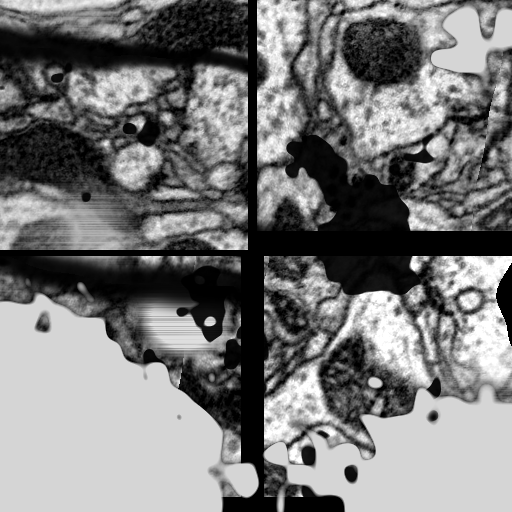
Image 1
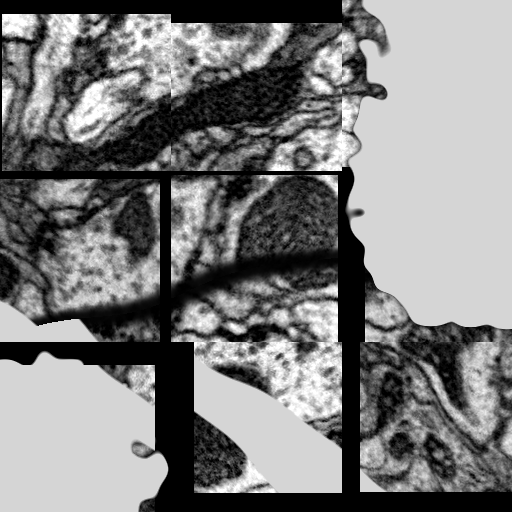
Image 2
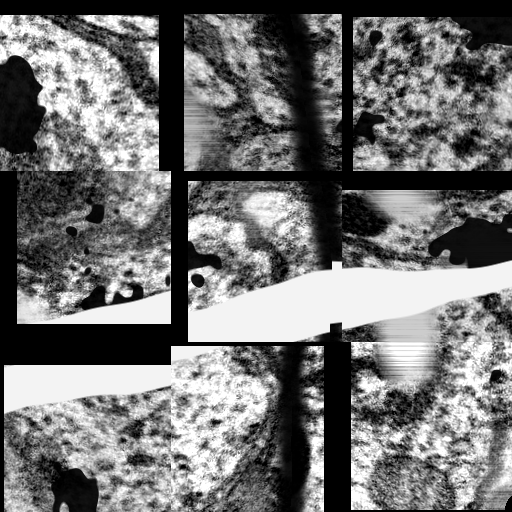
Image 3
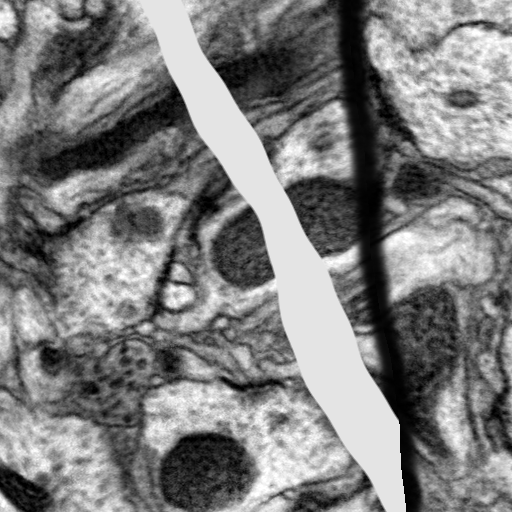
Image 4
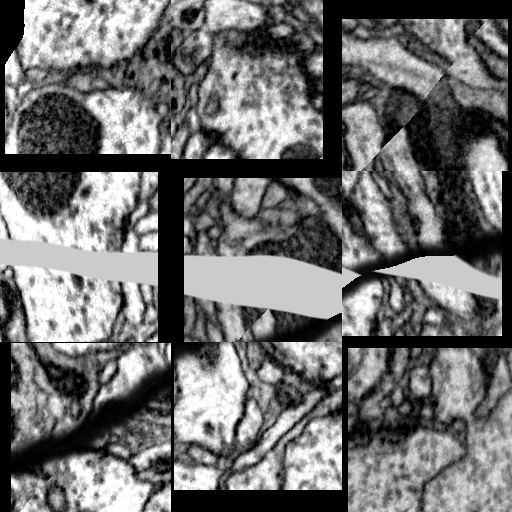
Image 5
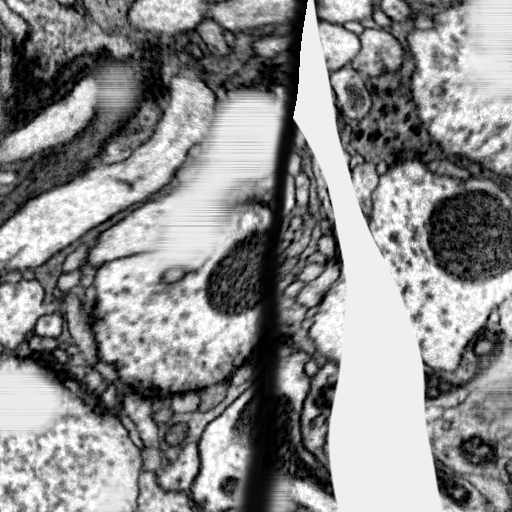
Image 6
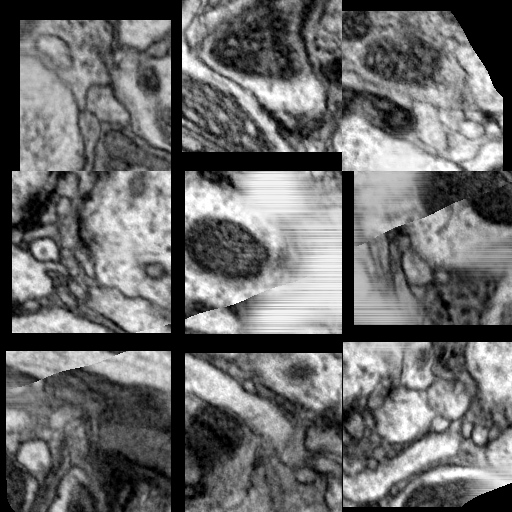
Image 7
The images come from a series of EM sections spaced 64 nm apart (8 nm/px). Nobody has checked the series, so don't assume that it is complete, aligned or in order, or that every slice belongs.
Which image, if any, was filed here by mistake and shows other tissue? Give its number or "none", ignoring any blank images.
3

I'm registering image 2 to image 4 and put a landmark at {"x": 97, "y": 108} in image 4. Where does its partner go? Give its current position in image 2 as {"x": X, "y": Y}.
{"x": 118, "y": 107}

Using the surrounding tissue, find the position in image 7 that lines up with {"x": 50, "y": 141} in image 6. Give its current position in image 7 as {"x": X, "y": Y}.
{"x": 138, "y": 431}

